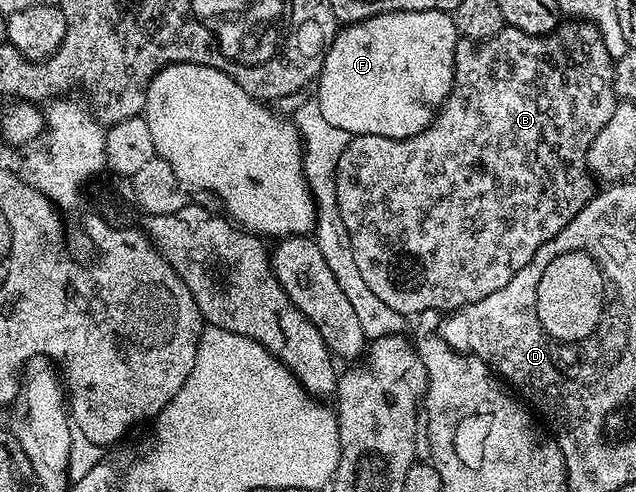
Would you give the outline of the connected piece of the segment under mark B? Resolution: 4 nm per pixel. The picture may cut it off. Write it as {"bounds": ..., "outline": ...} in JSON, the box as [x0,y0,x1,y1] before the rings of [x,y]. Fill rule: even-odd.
{"bounds":[335,22,619,314],"outline":[[[565,22],[556,32],[548,36],[532,36],[518,28],[504,27],[499,34],[489,40],[458,39],[455,50],[455,70],[453,71],[453,89],[446,98],[437,119],[425,127],[419,134],[411,138],[383,138],[375,134],[352,137],[339,157],[335,170],[335,195],[338,199],[339,214],[347,226],[354,248],[356,265],[363,274],[367,287],[391,309],[402,314],[416,314],[423,310],[436,310],[448,314],[463,310],[469,304],[479,302],[483,298],[495,294],[495,290],[503,290],[507,282],[548,240],[553,240],[567,227],[571,218],[587,206],[587,202],[595,195],[594,177],[588,166],[588,148],[595,136],[615,113],[619,103],[617,91],[613,88],[613,66],[615,61],[607,54],[607,46],[603,46],[603,38],[594,24],[588,22]],[[585,44],[589,47],[589,56],[581,56],[585,52]]]}

